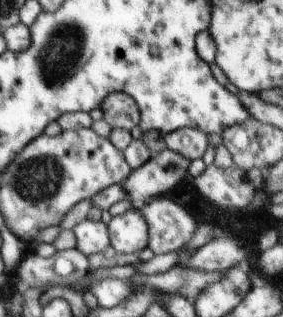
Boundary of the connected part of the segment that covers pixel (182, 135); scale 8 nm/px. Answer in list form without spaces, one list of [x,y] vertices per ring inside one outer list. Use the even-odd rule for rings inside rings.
[[[181,128],[163,136],[169,150],[180,153],[190,162],[203,157],[209,142],[207,134],[198,128]]]

